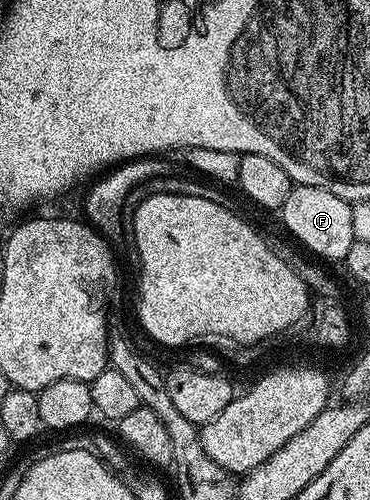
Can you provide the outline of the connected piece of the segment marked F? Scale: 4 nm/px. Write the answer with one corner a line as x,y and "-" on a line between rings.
294,184
289,190
279,217
285,229
302,245
302,250
314,253
317,257
326,257
329,261
344,262
347,251
354,241
353,205
339,195
331,195
323,187

